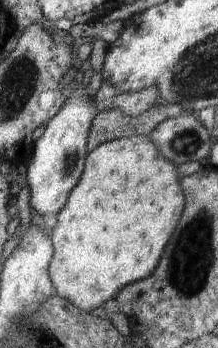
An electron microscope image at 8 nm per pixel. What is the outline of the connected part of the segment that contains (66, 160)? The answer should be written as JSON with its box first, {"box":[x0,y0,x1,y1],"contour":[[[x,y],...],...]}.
{"box":[27,85,97,217],"contour":[[[82,85],[71,93],[59,112],[45,125],[45,133],[34,143],[27,166],[27,180],[31,192],[30,207],[42,217],[48,213],[56,215],[79,183],[89,153],[86,146],[90,130],[97,113],[94,97],[89,96],[87,87]]]}

